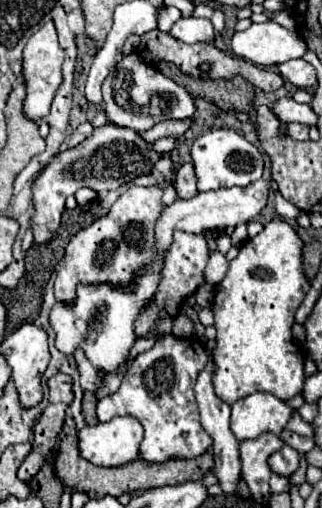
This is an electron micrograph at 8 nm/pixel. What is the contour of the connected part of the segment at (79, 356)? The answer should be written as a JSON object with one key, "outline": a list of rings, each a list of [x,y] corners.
{"outline":[[[75,350],[75,362],[77,362],[79,372],[81,372],[81,388],[83,388],[83,390],[95,392],[97,388],[103,386],[105,374],[99,374],[99,370],[95,370],[95,368],[91,366],[91,362],[87,362],[83,350]]]}

